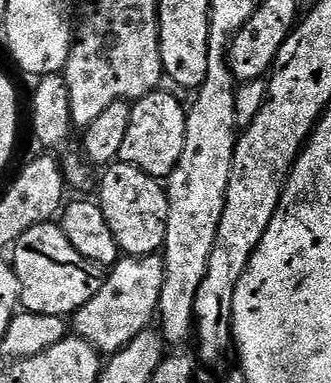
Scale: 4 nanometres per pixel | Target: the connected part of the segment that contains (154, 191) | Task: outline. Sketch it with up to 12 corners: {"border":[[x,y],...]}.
{"border":[[118,160],[97,201],[120,251],[159,254],[164,183]]}

